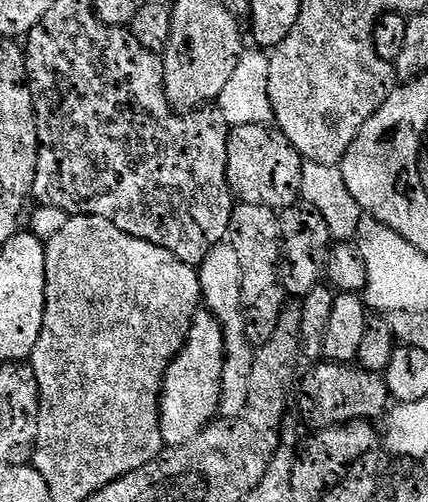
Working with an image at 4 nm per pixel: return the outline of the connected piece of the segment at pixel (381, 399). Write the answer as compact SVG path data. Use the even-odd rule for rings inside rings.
M315 364L303 378L299 406L315 428L341 426L345 422L382 419L389 410L387 380L382 373L351 364Z

